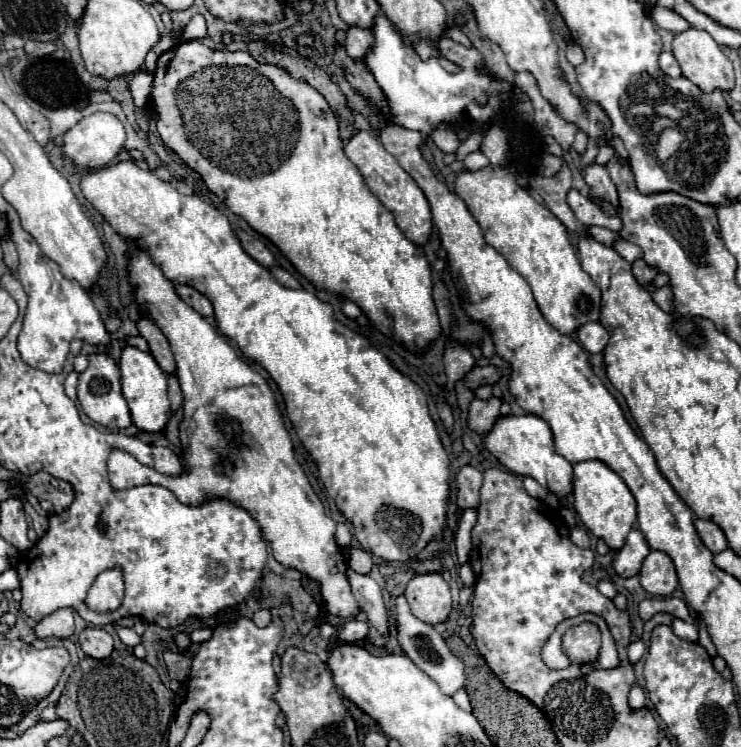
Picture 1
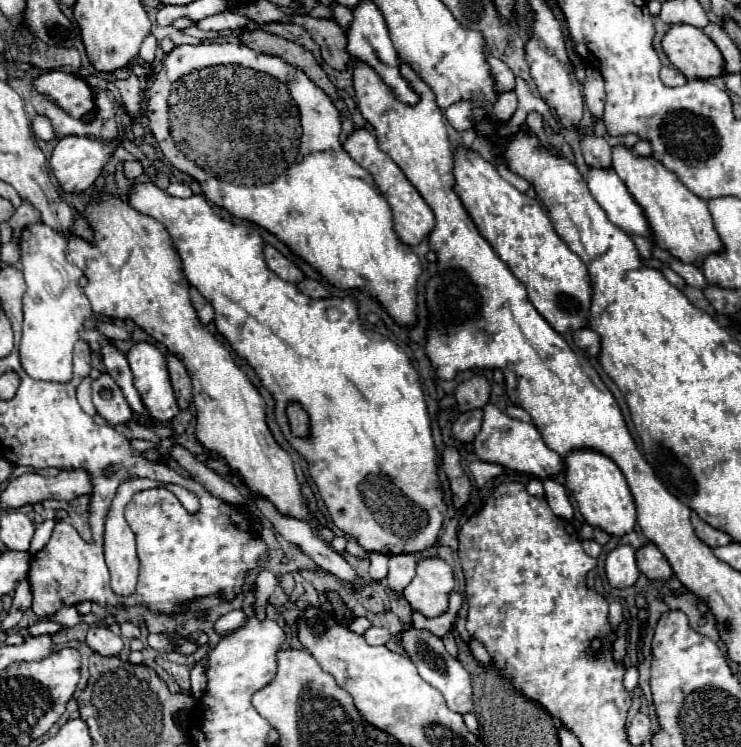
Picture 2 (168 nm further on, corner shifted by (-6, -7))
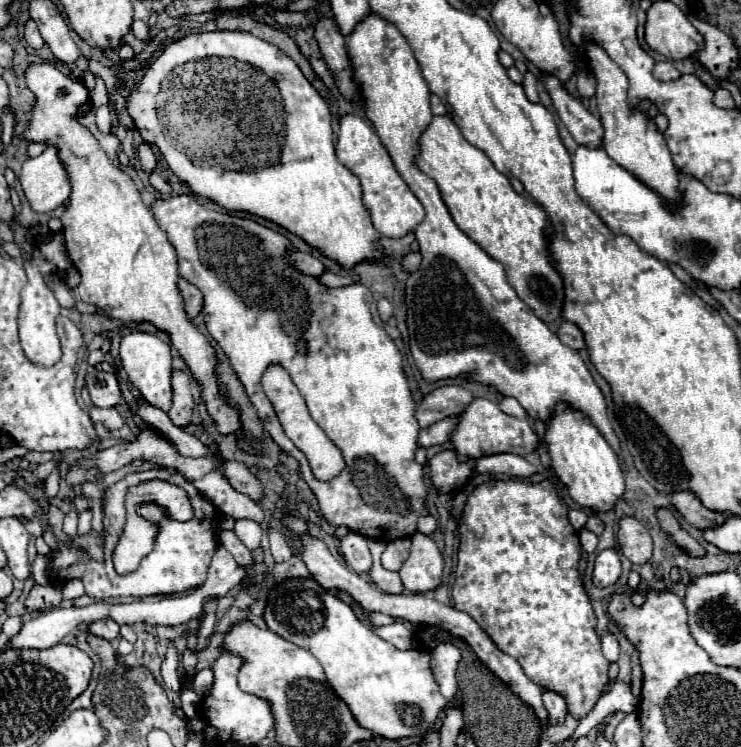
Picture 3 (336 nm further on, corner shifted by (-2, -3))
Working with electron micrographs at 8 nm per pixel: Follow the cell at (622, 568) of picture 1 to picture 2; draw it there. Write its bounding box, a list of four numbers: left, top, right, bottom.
[605,544,639,588]

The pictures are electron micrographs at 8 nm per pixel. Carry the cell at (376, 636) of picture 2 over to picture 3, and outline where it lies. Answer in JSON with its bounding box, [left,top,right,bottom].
[375,620,413,650]

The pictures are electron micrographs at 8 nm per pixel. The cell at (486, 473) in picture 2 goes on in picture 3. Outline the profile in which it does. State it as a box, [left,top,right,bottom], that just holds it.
[477,454,537,478]

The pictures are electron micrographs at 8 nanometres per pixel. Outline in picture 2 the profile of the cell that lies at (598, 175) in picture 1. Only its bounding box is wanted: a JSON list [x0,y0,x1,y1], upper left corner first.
[581,136,611,168]

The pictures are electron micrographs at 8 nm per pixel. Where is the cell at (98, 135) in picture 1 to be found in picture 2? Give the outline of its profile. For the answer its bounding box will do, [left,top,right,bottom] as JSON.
[51,136,117,192]

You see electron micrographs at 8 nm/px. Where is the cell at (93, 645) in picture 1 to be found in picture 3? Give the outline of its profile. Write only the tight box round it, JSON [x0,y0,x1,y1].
[89,618,119,640]

